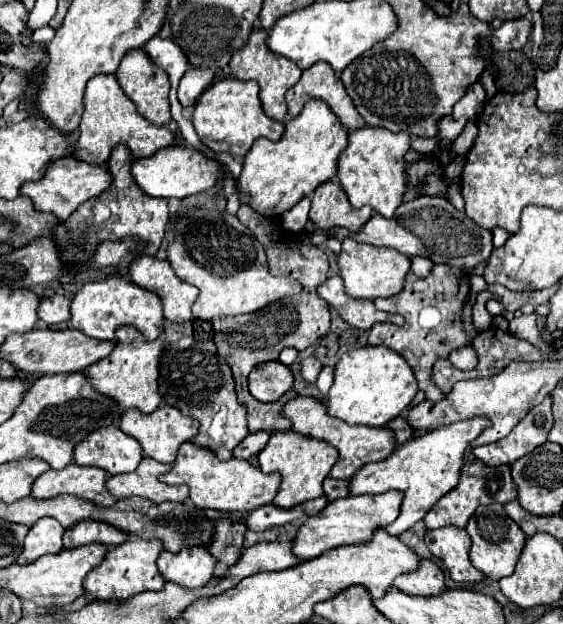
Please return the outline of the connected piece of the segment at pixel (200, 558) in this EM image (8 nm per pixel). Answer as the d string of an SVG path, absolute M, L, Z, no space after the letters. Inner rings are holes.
M195 545L183 547L179 553L163 551L157 565L165 581L173 581L183 587L201 587L213 577L217 559L209 553L209 547Z

